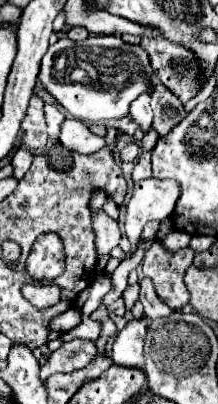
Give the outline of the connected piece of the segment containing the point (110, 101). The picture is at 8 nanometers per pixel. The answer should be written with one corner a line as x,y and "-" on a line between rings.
88,36
82,42
62,38
52,44
42,58
38,78
74,118
100,122
128,116
132,100
152,90
154,72
144,48
126,44
120,36

